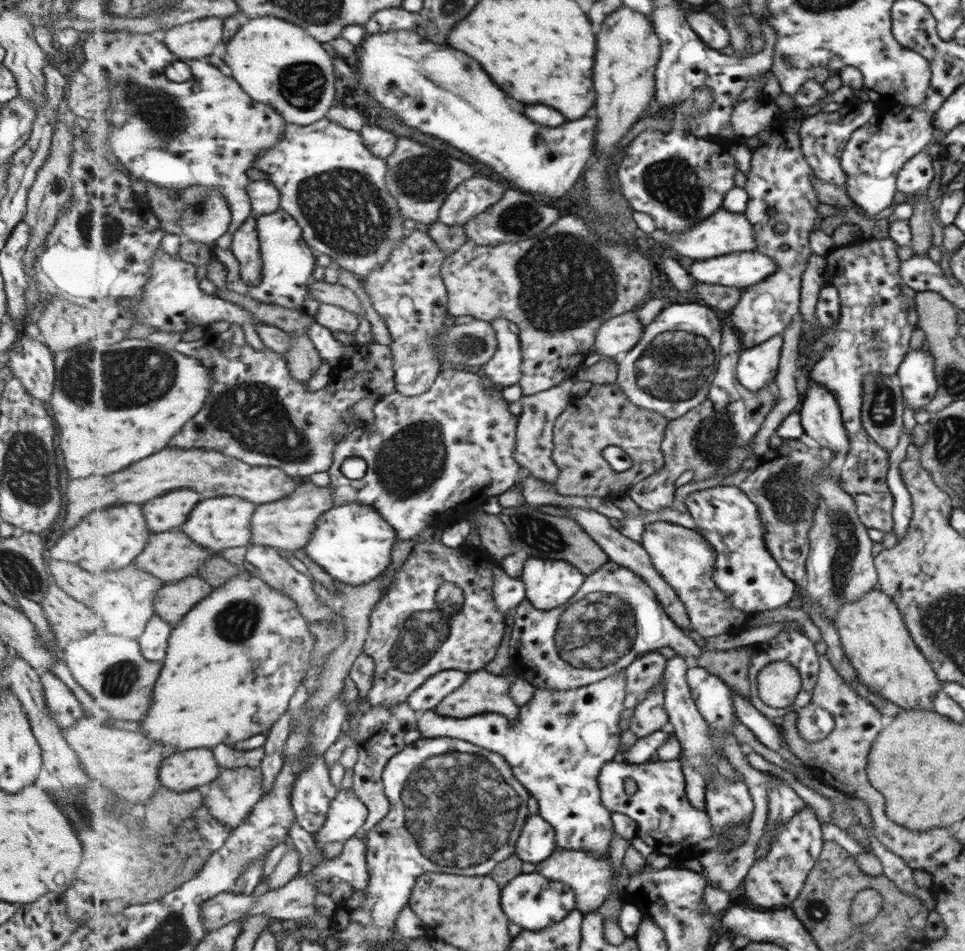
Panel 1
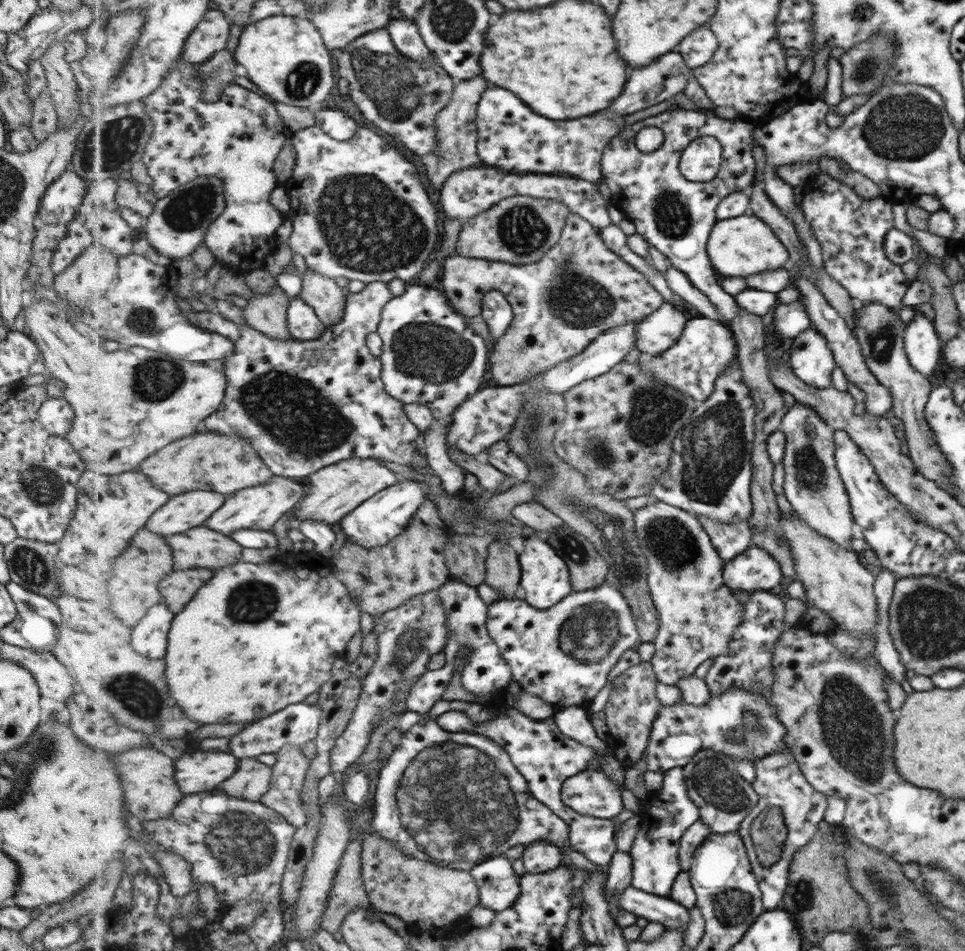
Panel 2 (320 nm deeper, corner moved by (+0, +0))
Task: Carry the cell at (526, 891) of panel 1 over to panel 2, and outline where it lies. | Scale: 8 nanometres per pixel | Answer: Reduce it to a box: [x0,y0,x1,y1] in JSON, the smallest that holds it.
[470,855,521,912]

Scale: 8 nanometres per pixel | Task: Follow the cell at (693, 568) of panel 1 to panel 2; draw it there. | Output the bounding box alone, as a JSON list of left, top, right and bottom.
[635,500,744,686]

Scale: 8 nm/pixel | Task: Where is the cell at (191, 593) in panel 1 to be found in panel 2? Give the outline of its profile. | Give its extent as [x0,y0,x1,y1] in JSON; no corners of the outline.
[161,568,213,613]

